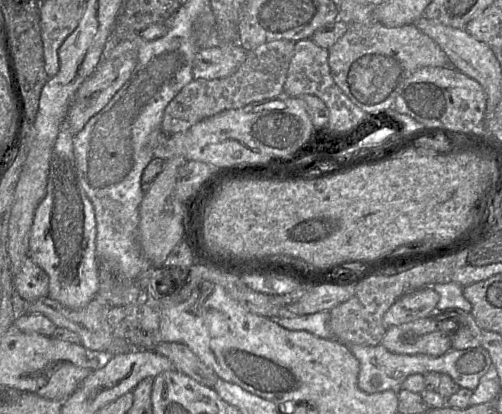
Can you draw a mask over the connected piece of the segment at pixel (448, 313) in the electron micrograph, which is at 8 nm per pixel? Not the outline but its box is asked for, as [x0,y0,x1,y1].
[432,308,483,349]

